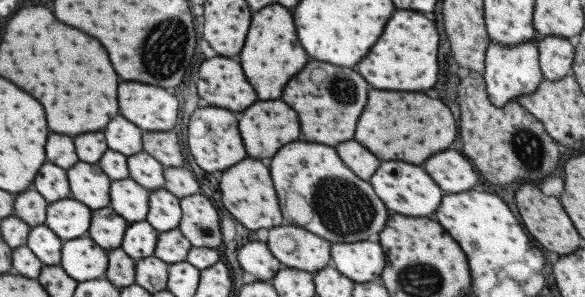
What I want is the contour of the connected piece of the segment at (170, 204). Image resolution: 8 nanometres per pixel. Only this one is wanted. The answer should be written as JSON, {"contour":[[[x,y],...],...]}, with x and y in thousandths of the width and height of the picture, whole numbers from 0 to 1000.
{"contour":[[[279,630],[253,653],[253,717],[248,744],[268,781],[303,768],[309,734],[306,673]]]}

